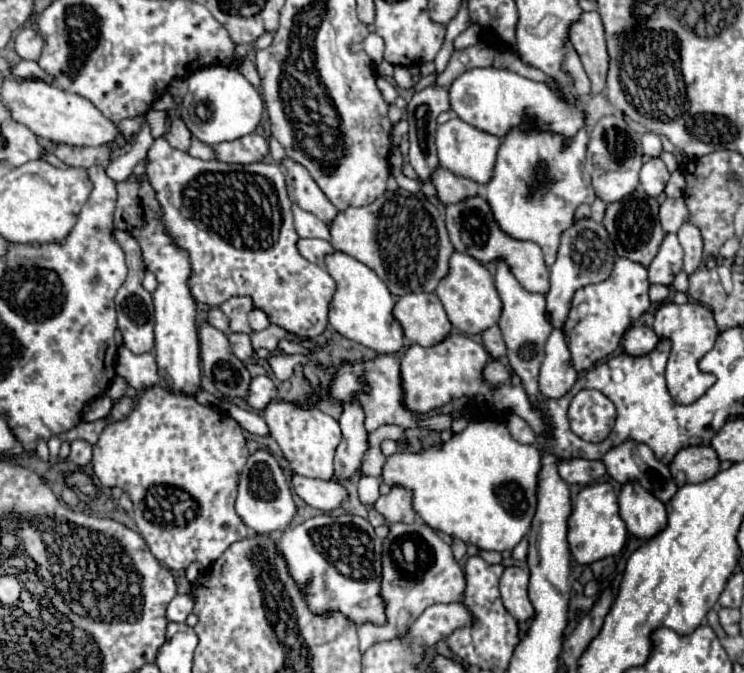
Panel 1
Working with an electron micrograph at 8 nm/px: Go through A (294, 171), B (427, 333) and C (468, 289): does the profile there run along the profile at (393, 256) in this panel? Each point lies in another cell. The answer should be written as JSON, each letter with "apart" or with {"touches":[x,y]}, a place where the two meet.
{"A":{"touches":[334,219]},"B":{"touches":[415,292]},"C":{"touches":[447,272]}}

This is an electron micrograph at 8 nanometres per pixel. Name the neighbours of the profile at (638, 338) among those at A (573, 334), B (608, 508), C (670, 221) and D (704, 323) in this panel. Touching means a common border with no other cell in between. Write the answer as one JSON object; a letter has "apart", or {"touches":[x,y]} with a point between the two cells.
{"A":{"touches":[624,333]},"B":"apart","C":"apart","D":{"touches":[656,333]}}

